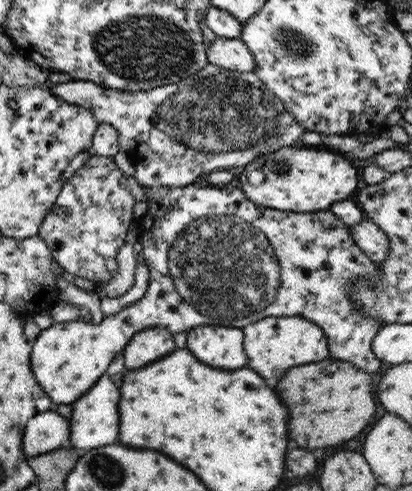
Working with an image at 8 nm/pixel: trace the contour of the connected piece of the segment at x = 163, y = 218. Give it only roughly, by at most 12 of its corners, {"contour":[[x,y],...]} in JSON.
{"contour":[[158,186],[140,299],[52,323],[29,367],[70,405],[137,331],[299,316],[367,374],[378,264],[332,212]]}

